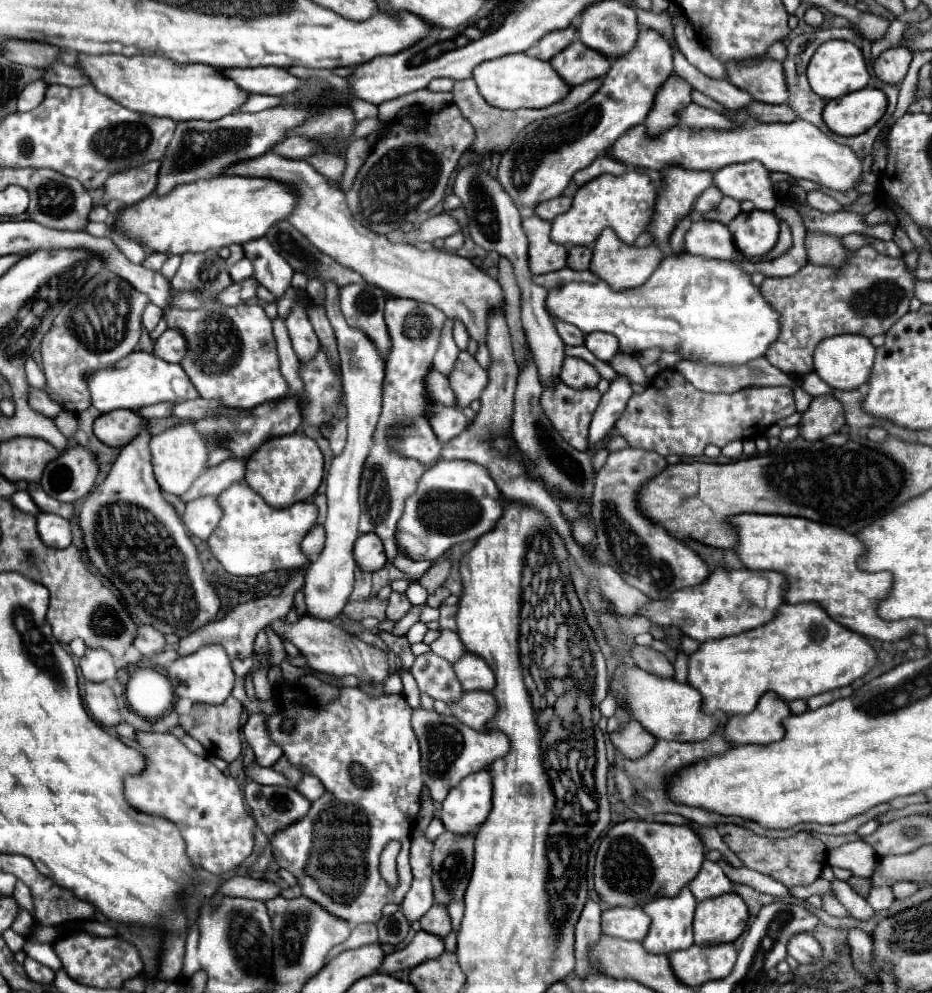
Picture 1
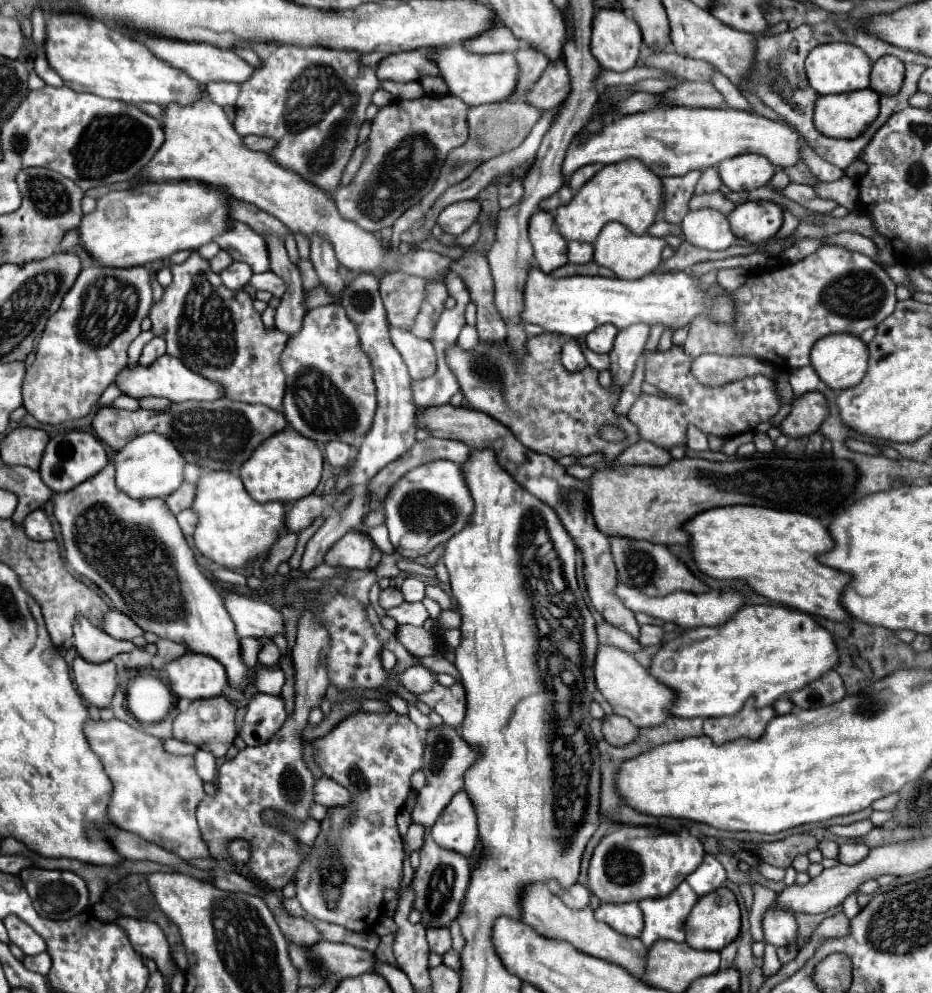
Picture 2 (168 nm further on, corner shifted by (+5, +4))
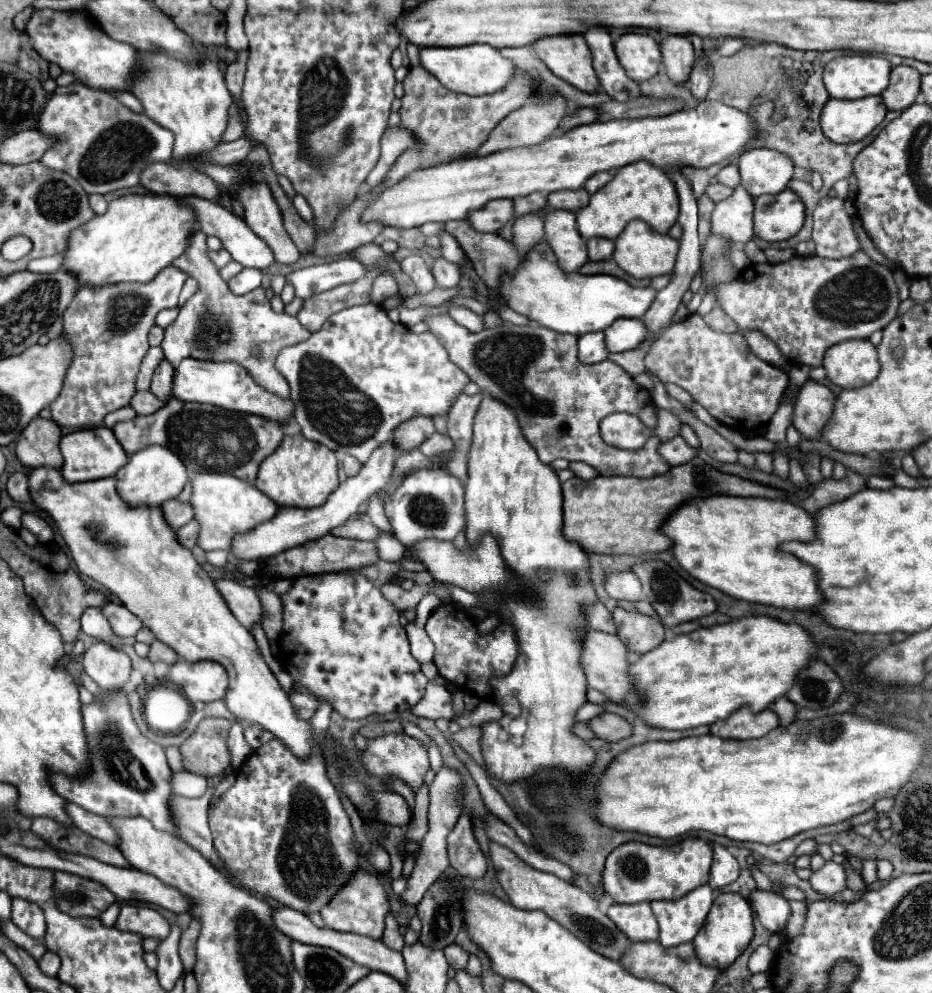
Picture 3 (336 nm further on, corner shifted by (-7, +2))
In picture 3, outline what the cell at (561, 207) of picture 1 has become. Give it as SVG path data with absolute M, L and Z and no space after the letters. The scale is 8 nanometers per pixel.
M584 188L552 192L548 196L550 208L562 208L562 210L572 210L572 212L578 212L580 208L584 208L588 204L588 200L590 200L590 194Z

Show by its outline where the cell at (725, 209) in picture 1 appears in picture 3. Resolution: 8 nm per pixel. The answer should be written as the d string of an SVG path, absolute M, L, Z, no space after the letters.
M702 194L698 198L698 210L700 210L700 228L698 228L698 232L700 232L700 242L704 242L708 238L710 212L712 212L712 208L714 208L714 202L706 194Z

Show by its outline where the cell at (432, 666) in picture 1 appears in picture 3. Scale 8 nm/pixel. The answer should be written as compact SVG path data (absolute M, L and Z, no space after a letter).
M328 572L328 574L316 574L316 576L300 576L294 578L290 590L286 594L280 596L282 600L282 614L284 614L284 626L282 626L282 634L278 638L278 652L276 658L278 662L288 670L288 674L292 676L292 680L308 694L326 700L340 716L348 718L348 720L362 720L368 718L372 714L390 714L390 712L404 712L410 710L422 696L428 684L428 678L418 670L414 672L414 656L410 654L410 642L406 636L404 626L398 620L398 608L384 598L384 594L374 586L374 582L370 578L366 578L360 572Z

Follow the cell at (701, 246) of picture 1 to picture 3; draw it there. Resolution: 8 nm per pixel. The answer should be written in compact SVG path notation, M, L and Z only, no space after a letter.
M736 186L732 196L716 204L712 212L712 232L742 246L754 236L752 212L754 198L742 186Z

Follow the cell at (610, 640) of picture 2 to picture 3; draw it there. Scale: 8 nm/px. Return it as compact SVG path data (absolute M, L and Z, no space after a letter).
M596 600L590 606L586 606L584 608L584 616L586 616L586 622L592 628L602 630L602 632L612 632L612 634L616 632L616 624L612 620L612 614L606 610L606 606L600 600Z

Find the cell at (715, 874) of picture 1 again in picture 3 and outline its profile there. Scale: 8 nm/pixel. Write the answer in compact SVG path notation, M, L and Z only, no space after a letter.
M716 844L708 884L716 890L716 888L722 888L726 884L732 884L738 878L738 874L740 874L740 866L738 866L736 858L724 846Z

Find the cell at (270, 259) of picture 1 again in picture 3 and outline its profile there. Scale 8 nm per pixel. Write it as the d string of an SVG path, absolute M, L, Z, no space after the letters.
M184 196L180 198L182 204L188 204L194 214L196 214L196 222L200 226L200 230L208 236L218 236L222 242L224 242L224 248L232 254L232 258L236 262L240 262L242 266L246 268L268 268L272 262L274 262L274 256L272 256L272 250L268 248L268 244L264 244L264 240L260 240L260 236L256 236L248 224L244 224L242 218L238 218L236 214L232 212L226 212L224 208L220 208L216 202L212 200L206 200L206 198L200 198L200 196Z

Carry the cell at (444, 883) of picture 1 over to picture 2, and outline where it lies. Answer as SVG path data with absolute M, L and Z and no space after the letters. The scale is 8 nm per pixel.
M426 836L420 848L420 866L412 882L416 890L416 908L422 912L422 924L438 928L438 926L448 926L452 920L456 920L468 882L470 882L468 858L454 850L438 846L430 836Z

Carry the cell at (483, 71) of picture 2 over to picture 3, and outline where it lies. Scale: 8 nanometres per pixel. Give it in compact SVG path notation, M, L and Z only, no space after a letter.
M468 44L456 48L438 48L438 46L420 48L420 64L448 90L470 96L498 92L510 82L514 74L514 64L508 58L500 56L500 52L488 44Z

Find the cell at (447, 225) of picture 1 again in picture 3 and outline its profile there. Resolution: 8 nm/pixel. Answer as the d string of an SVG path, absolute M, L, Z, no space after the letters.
M492 200L480 212L470 212L468 222L478 232L498 232L514 216L512 200Z

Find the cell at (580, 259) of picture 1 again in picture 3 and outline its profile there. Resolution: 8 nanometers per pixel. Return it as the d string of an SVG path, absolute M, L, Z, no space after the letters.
M590 238L588 240L588 256L590 260L610 260L614 254L614 240L608 238Z

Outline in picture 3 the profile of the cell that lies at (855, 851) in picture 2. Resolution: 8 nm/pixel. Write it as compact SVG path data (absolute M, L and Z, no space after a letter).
M866 860L862 862L862 880L864 884L872 884L876 882L876 860Z

